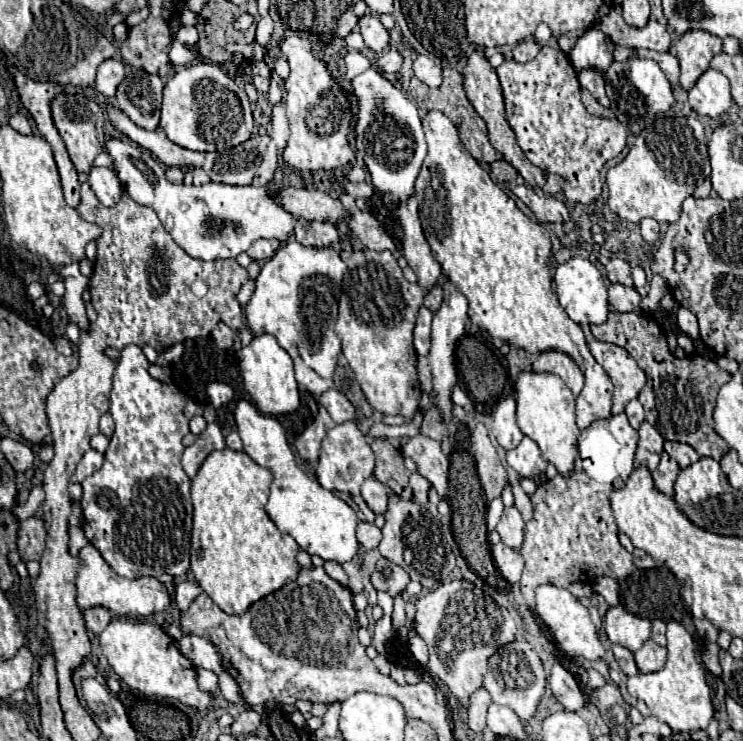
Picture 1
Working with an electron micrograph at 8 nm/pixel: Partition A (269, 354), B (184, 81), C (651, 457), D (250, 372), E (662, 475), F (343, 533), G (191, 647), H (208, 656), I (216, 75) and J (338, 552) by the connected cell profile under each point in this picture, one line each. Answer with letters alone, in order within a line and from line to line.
A D
B I
C
E
F J
G H

